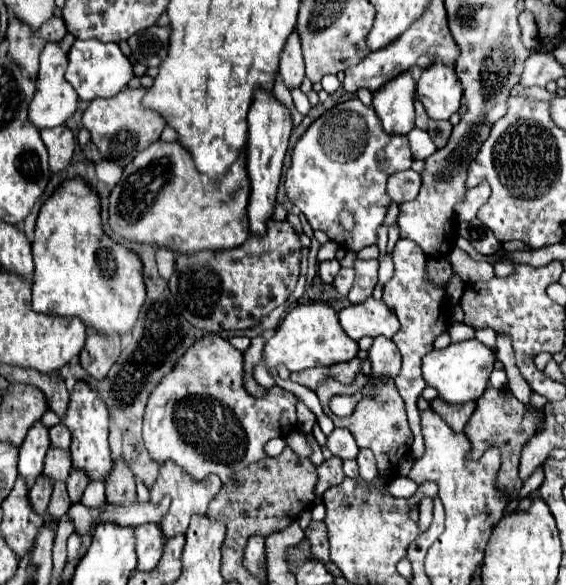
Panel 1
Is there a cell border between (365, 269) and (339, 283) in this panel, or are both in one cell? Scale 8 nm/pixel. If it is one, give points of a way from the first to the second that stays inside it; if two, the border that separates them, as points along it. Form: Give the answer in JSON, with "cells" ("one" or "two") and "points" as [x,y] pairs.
{"cells":"two","points":[[347,297],[350,293],[350,290],[352,289],[352,286],[354,285],[355,268],[353,267]]}

